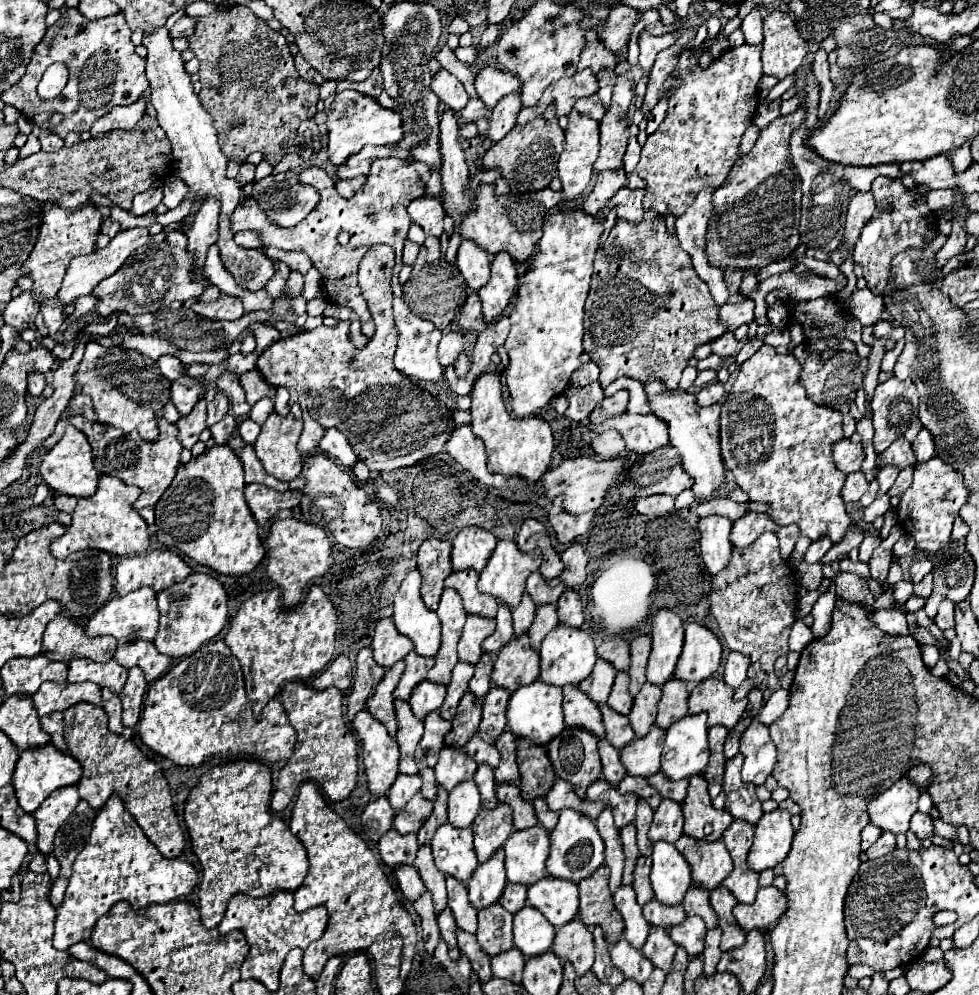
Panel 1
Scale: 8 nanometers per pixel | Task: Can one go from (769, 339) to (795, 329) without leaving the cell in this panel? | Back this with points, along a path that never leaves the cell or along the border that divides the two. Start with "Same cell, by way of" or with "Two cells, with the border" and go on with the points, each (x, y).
Two cells, with the border (787, 328), (791, 333), (791, 342), (789, 342), (788, 347)

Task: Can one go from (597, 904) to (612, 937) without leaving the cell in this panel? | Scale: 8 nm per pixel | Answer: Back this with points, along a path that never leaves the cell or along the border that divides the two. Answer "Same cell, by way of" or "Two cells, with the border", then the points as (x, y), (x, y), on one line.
Same cell, by way of (605, 921)

